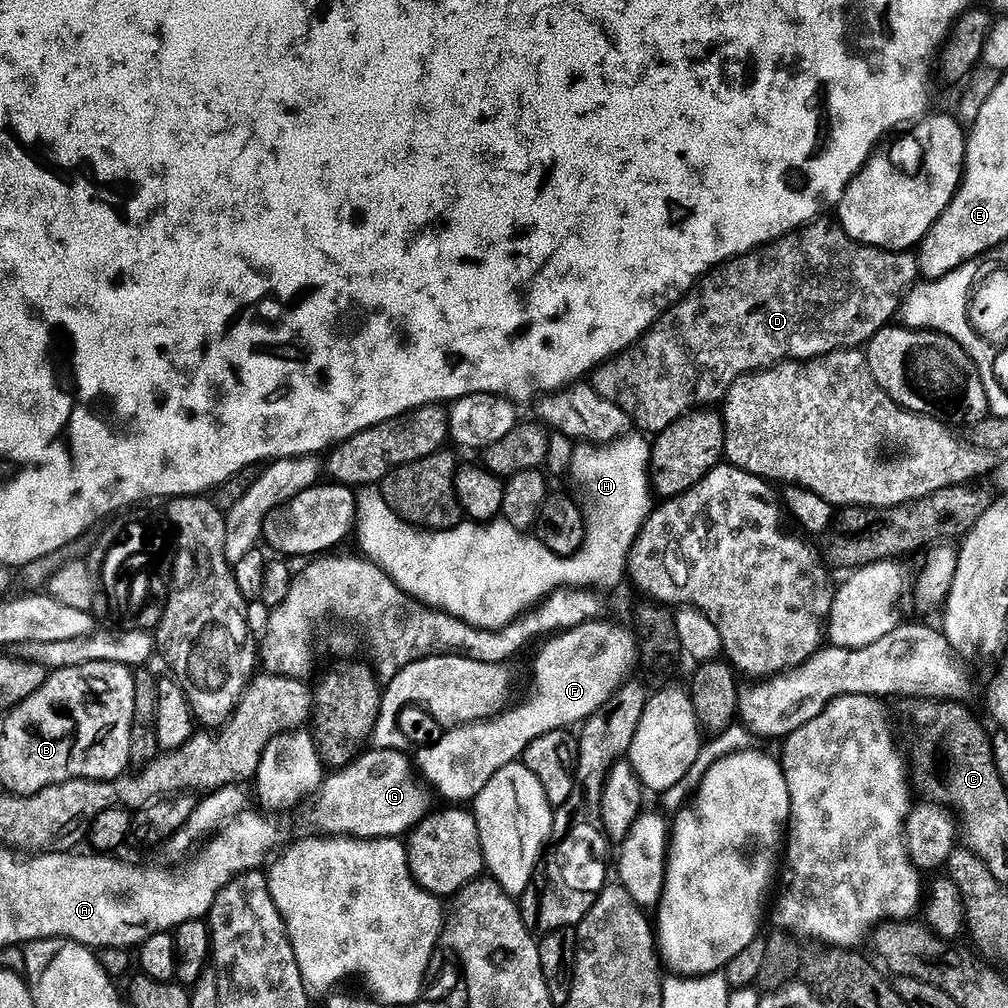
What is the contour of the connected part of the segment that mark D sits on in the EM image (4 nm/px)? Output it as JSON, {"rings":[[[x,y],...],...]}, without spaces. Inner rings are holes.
{"rings":[[[817,218],[812,223],[797,228],[796,231],[788,233],[787,236],[773,240],[772,243],[766,244],[746,256],[723,261],[719,266],[713,268],[707,276],[703,277],[683,300],[676,303],[680,308],[680,417],[688,415],[690,410],[713,405],[710,403],[714,400],[723,401],[727,397],[728,389],[731,388],[732,383],[741,380],[743,376],[755,374],[765,368],[791,360],[816,360],[819,356],[828,356],[831,352],[859,349],[861,346],[867,345],[873,336],[878,335],[883,328],[889,327],[897,319],[901,305],[905,303],[906,297],[909,295],[908,287],[915,280],[918,280],[917,257],[908,250],[885,250],[871,248],[868,244],[859,244],[847,236],[839,223],[832,221],[831,224],[830,221],[824,219],[828,218]],[[696,338],[698,338],[698,342],[706,340],[706,344],[698,344],[700,352],[704,352],[704,348],[714,346],[714,350],[704,352],[704,354],[710,354],[710,364],[706,364],[706,366],[702,364],[702,358],[696,354],[696,348],[690,348],[690,344]]]}

